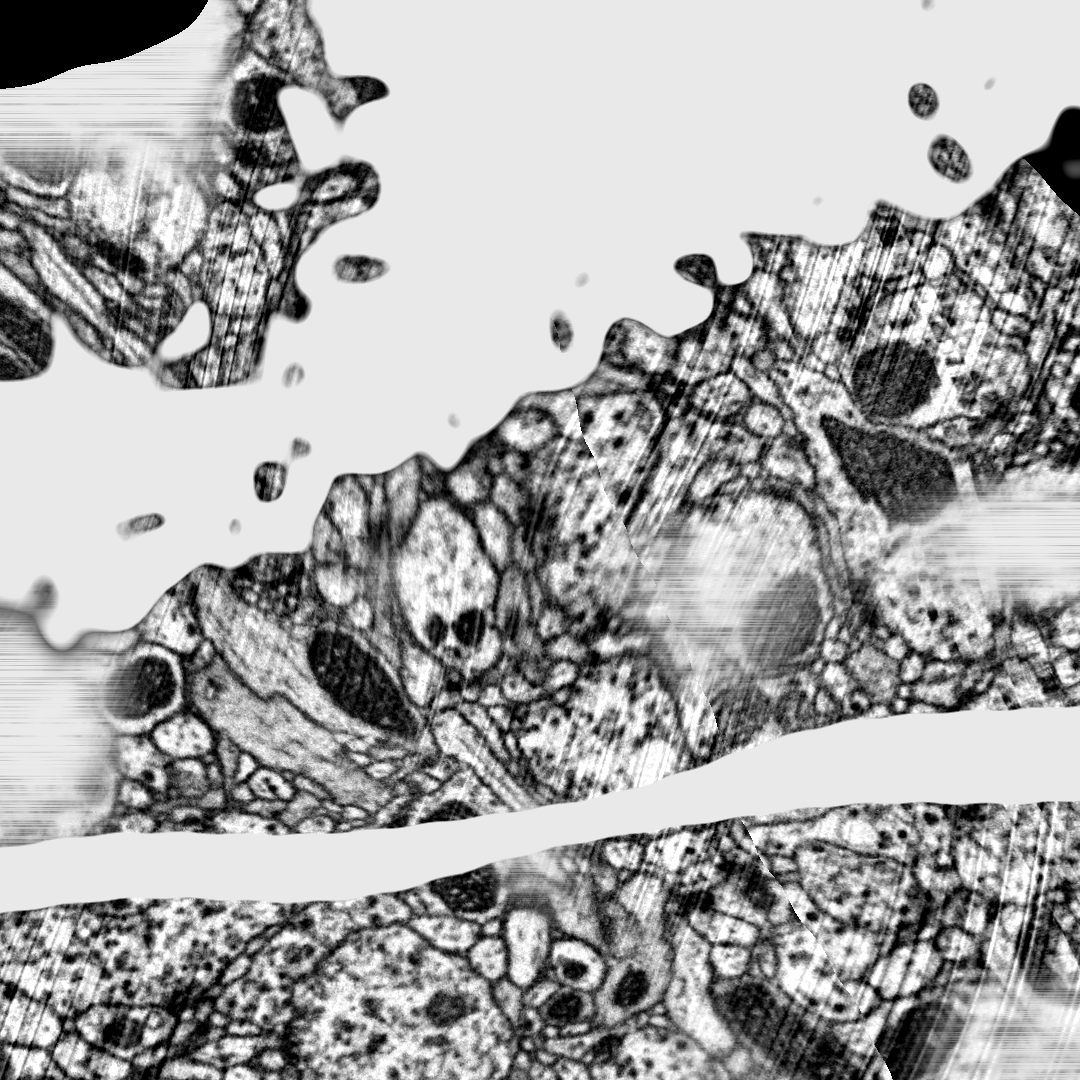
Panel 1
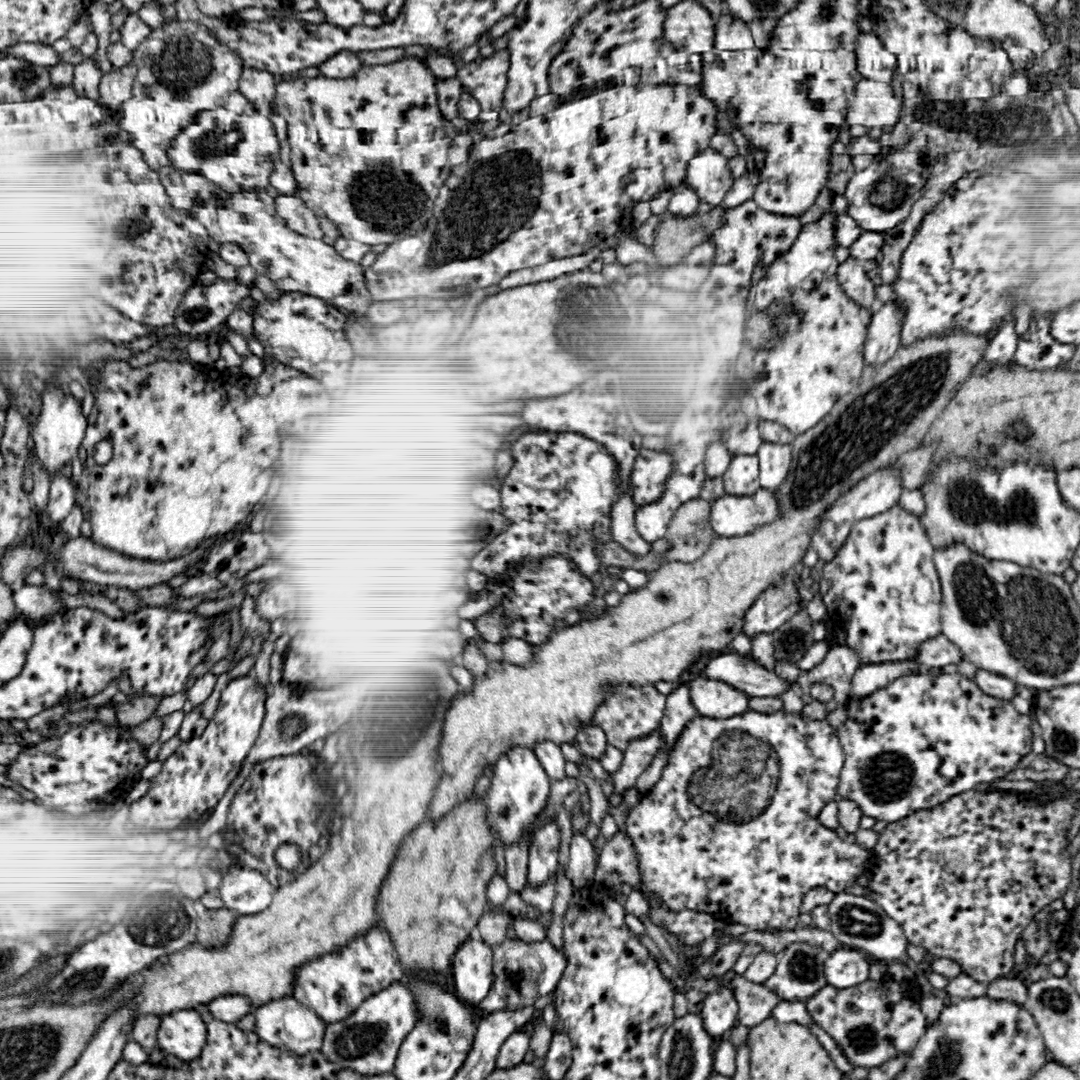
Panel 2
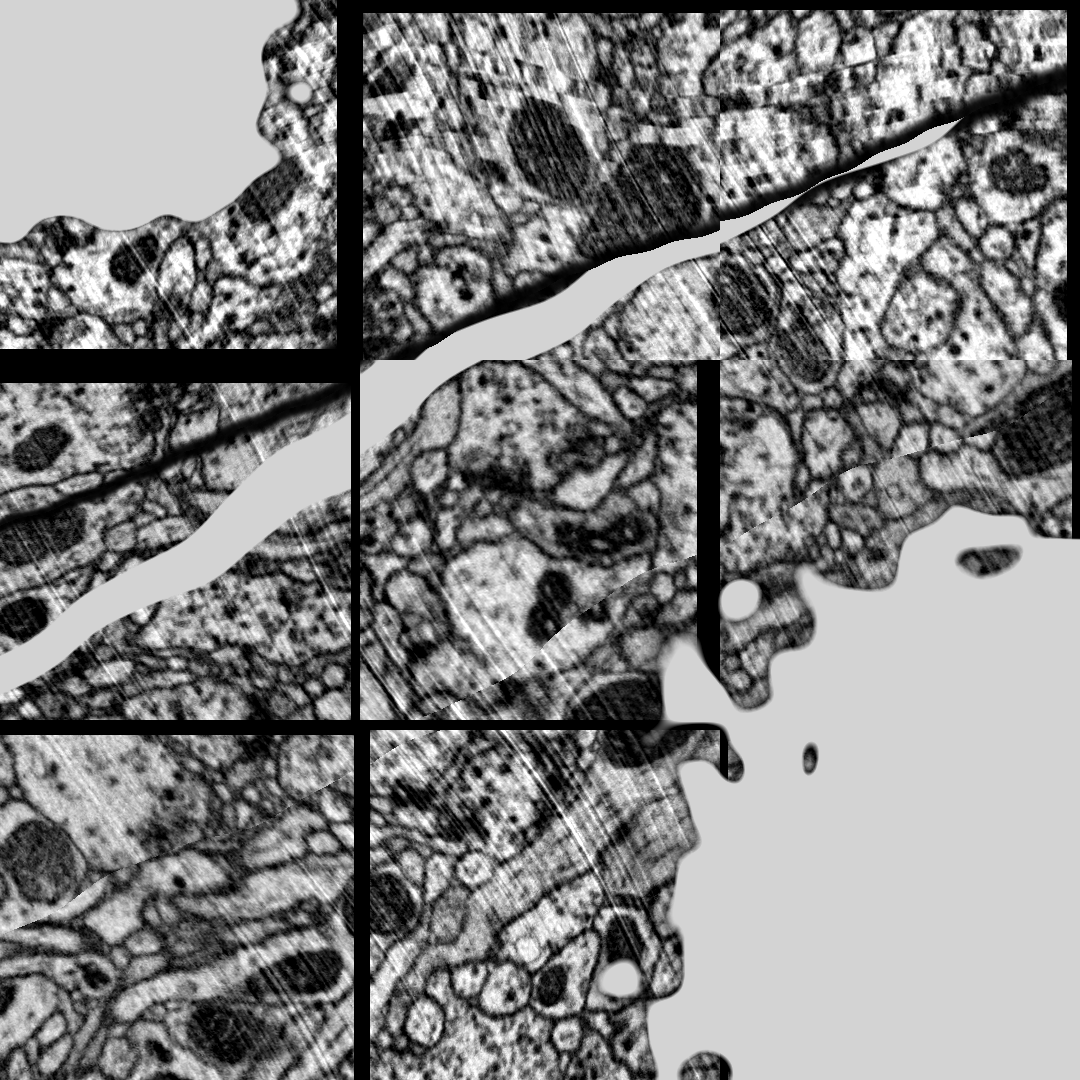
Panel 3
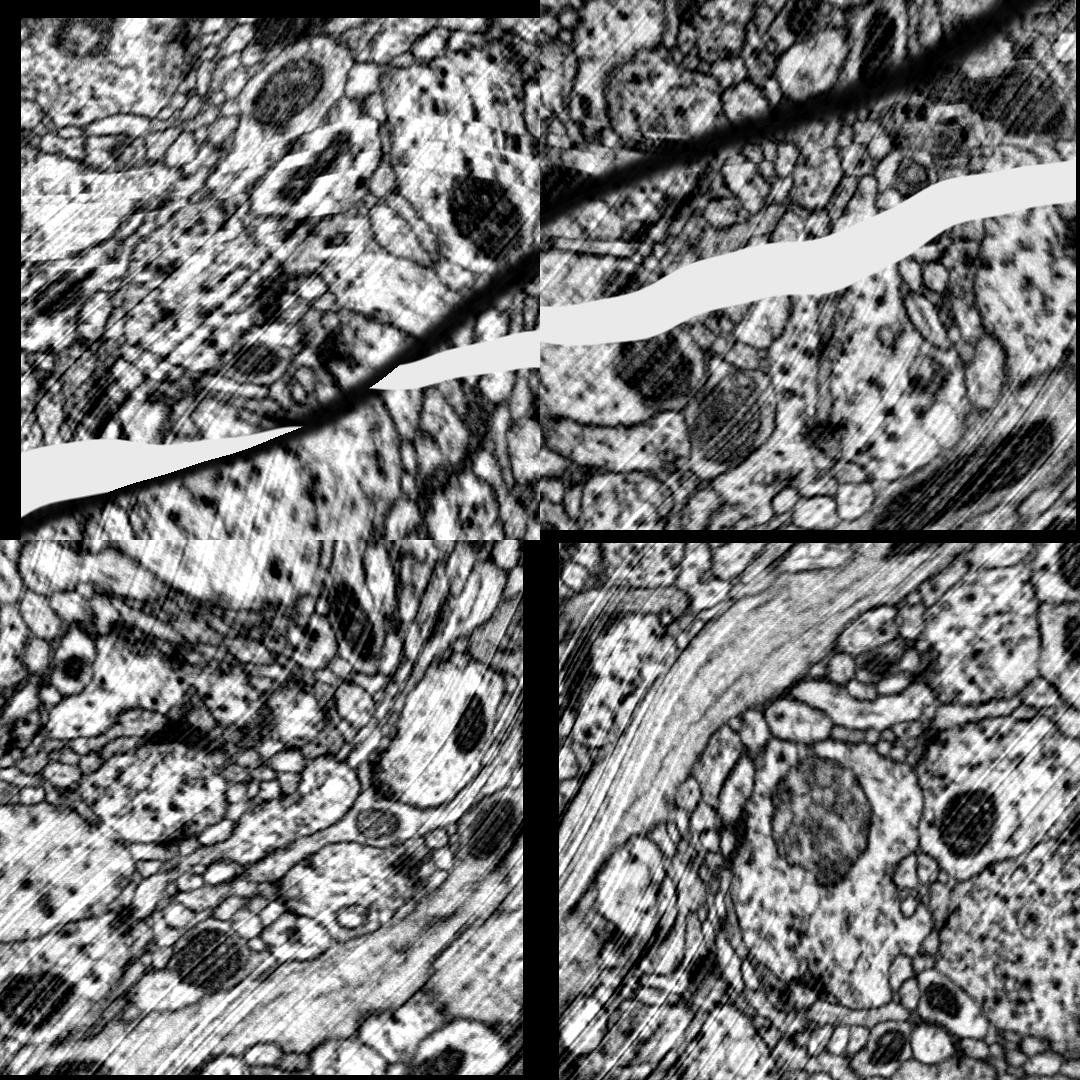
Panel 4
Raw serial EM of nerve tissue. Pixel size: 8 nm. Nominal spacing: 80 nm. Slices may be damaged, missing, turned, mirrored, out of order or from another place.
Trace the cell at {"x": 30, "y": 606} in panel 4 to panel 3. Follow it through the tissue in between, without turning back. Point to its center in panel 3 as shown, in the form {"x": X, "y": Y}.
{"x": 121, "y": 537}

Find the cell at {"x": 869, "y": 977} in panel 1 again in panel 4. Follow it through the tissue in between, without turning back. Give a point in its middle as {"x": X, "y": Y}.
{"x": 925, "y": 318}

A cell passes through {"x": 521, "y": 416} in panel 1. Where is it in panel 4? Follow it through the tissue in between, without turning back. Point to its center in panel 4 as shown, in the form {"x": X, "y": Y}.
{"x": 381, "y": 573}

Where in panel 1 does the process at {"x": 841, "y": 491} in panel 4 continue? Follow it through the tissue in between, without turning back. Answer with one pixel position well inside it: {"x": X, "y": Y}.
{"x": 729, "y": 960}

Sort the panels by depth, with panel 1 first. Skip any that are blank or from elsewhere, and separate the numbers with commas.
1, 3, 2, 4

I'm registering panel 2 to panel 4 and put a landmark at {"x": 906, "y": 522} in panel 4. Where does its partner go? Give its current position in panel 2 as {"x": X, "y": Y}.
{"x": 816, "y": 481}

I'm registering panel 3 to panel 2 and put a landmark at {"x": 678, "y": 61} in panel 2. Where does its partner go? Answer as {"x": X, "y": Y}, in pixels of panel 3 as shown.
{"x": 807, "y": 83}

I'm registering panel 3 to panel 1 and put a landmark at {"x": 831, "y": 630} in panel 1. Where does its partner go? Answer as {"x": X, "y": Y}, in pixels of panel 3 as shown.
{"x": 755, "y": 257}

